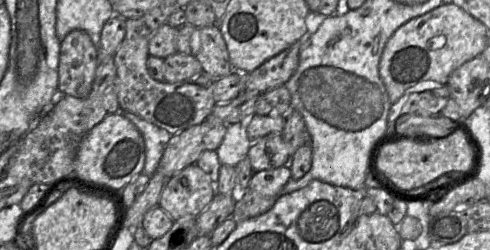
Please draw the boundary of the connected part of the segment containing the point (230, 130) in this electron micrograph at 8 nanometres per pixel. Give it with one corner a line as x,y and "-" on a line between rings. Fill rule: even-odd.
246,116
240,122
227,126
225,137
216,150
221,164
235,167
247,158
251,141
247,135
247,127
252,116

